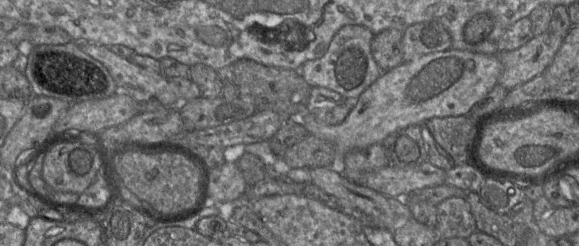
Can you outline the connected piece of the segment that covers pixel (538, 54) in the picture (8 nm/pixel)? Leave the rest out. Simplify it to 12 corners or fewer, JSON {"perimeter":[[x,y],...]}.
{"perimeter":[[548,31],[499,52],[508,90],[543,74],[563,43]]}

